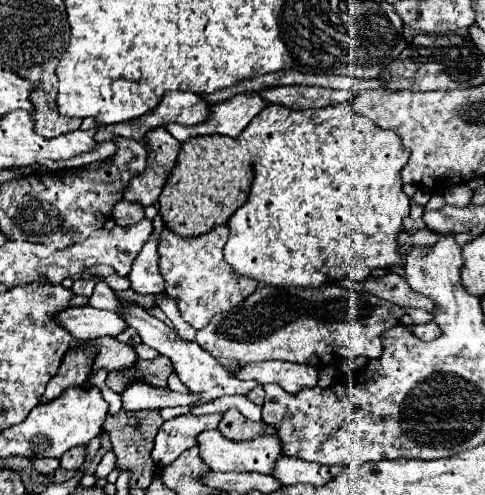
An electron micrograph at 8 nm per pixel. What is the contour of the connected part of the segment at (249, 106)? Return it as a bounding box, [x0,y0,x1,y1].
[166,92,268,142]

